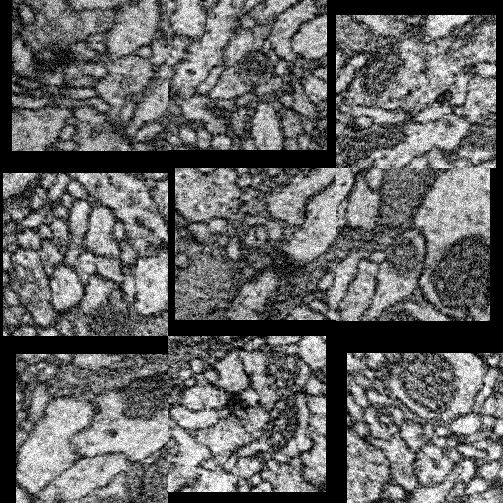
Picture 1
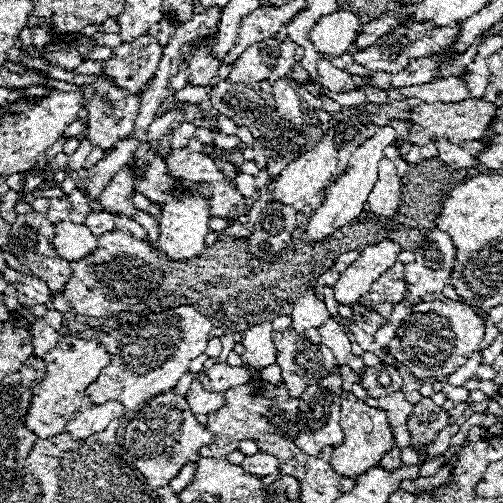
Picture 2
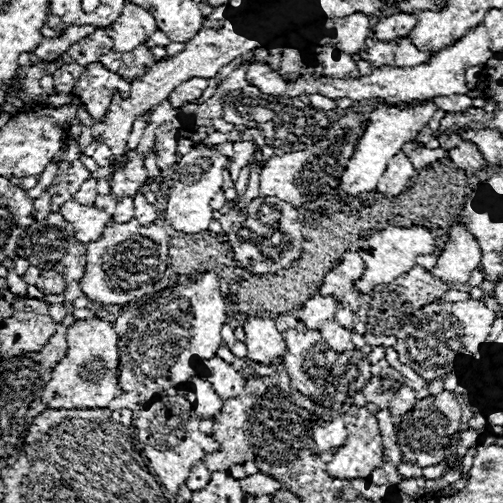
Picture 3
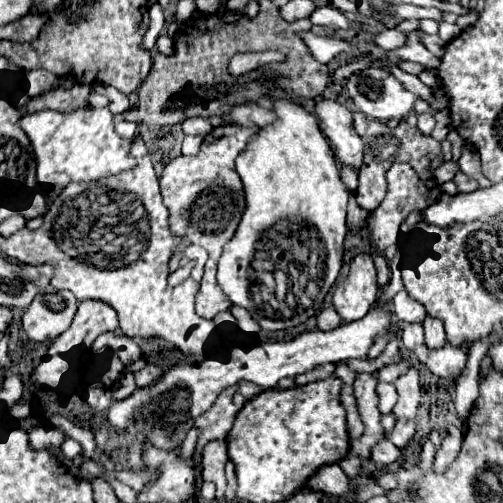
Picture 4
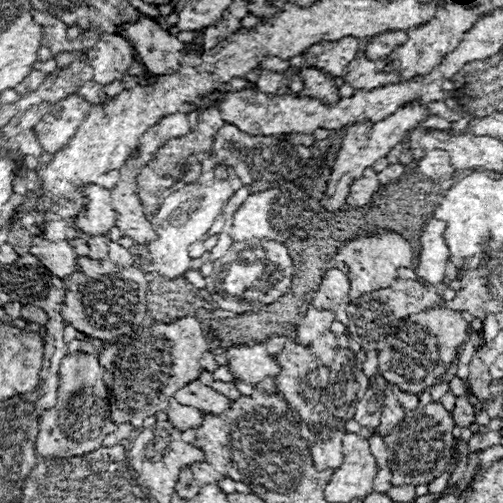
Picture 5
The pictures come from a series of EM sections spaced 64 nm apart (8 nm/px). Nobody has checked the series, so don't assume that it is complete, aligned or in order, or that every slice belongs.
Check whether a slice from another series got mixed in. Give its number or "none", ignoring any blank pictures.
4

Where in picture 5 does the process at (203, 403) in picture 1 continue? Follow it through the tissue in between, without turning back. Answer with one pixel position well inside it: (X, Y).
(205, 399)

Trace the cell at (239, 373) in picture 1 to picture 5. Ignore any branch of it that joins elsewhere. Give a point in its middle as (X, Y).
(251, 364)

